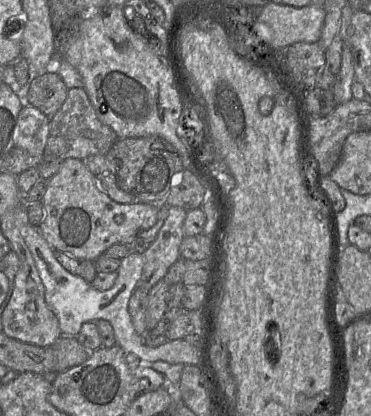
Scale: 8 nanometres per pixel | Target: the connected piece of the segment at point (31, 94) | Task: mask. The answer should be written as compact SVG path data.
M53 71L33 77L27 87L25 104L52 117L67 98L68 88L60 75Z

